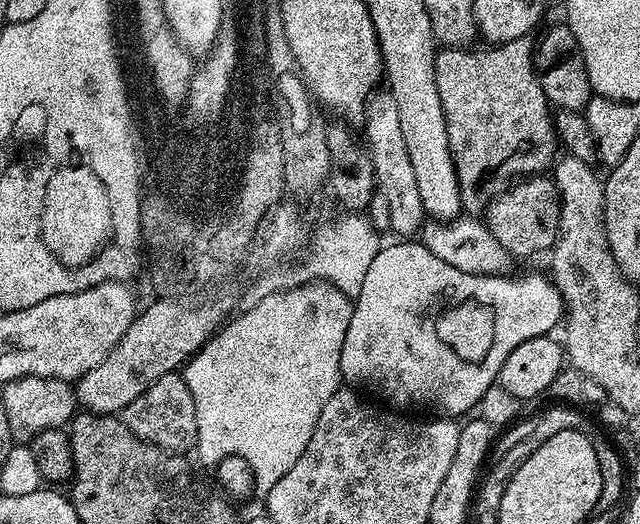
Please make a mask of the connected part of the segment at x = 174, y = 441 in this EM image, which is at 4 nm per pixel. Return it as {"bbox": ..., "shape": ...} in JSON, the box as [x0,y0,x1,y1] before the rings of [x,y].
{"bbox":[120,372,197,453],"shape":[[[177,372],[158,378],[125,407],[120,417],[133,435],[166,451],[184,453],[188,451],[188,446],[191,448],[197,442],[195,401],[185,378]]]}

